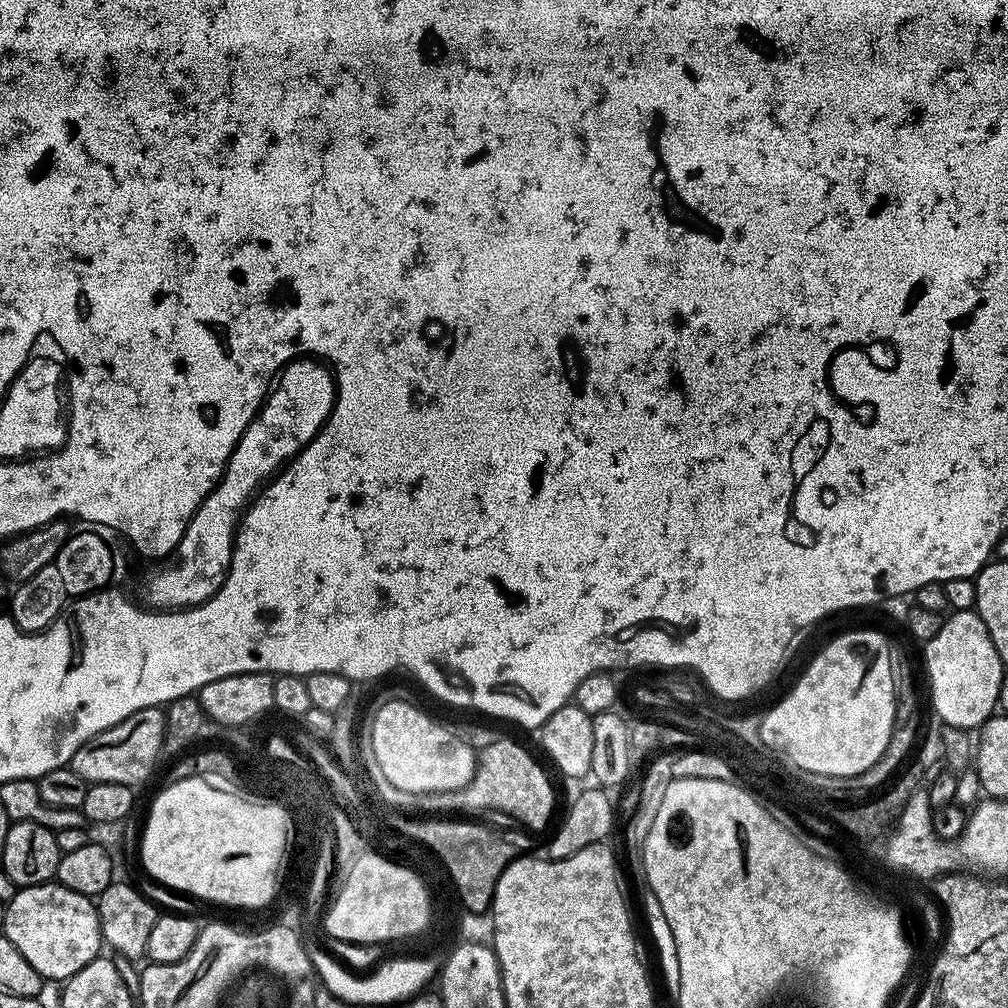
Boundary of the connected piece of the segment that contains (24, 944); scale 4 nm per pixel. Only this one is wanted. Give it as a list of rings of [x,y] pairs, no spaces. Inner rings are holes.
[[[58,882],[19,889],[14,898],[7,901],[2,935],[22,950],[22,958],[48,982],[69,980],[82,966],[101,955],[100,919],[93,897],[63,888]]]

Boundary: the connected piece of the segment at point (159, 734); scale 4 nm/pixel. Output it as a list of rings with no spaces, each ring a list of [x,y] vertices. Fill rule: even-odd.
[[[157,706],[155,708],[143,708],[102,730],[94,738],[87,740],[78,751],[72,755],[70,767],[76,771],[88,784],[101,784],[102,782],[118,782],[119,784],[139,785],[139,780],[144,780],[152,772],[156,759],[161,759],[160,747],[164,741],[164,714],[165,709]]]

